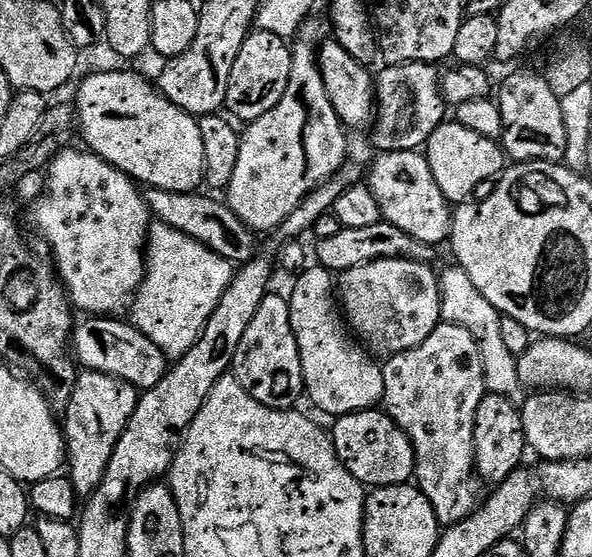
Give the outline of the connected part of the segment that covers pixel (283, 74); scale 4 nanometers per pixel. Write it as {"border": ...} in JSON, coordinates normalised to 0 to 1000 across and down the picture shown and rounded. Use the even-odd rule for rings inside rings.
{"border":[[[438,52],[421,59],[409,88],[402,88],[395,120],[389,124],[389,145],[378,176],[383,205],[394,215],[412,214],[410,219],[421,223],[456,203],[456,196],[463,196],[463,189],[476,181],[476,167],[483,167],[492,115],[493,88],[476,66]]]}

